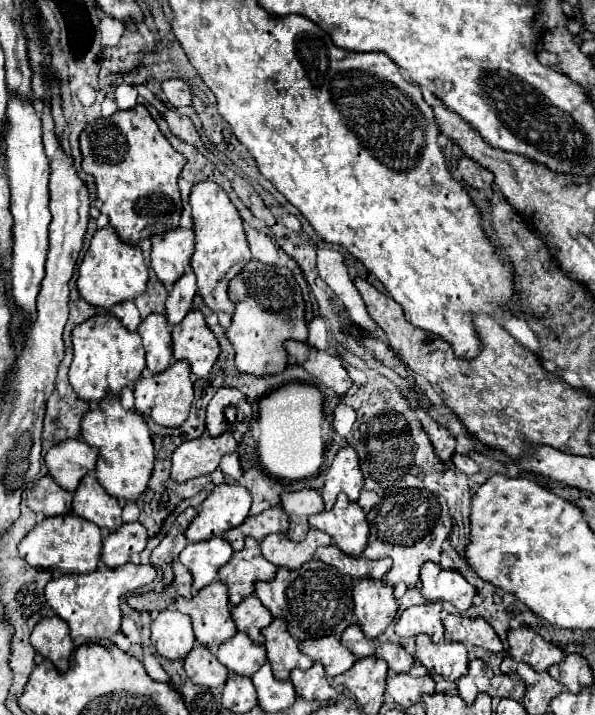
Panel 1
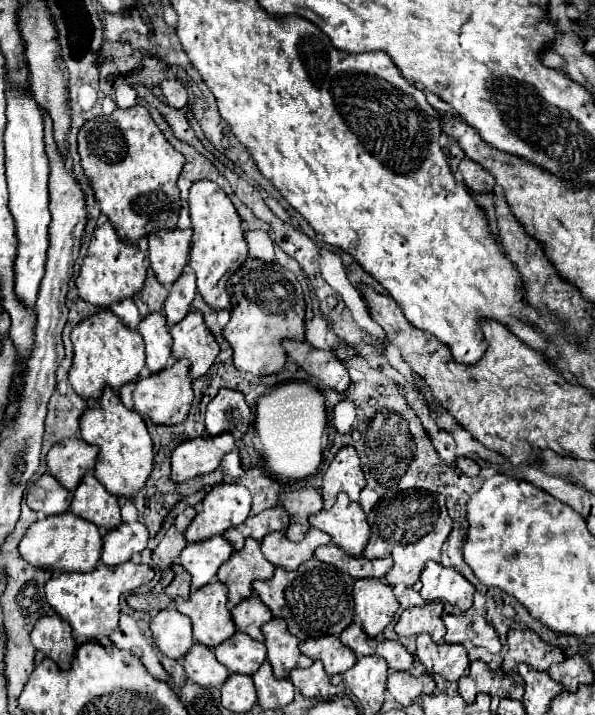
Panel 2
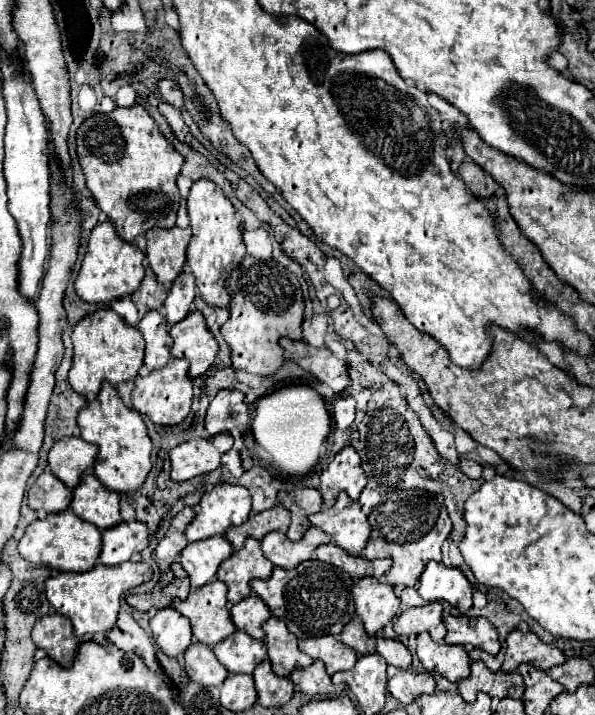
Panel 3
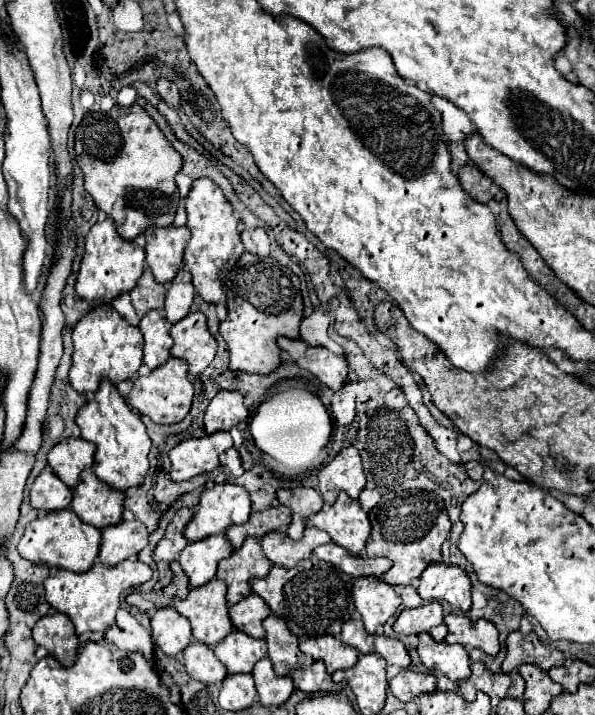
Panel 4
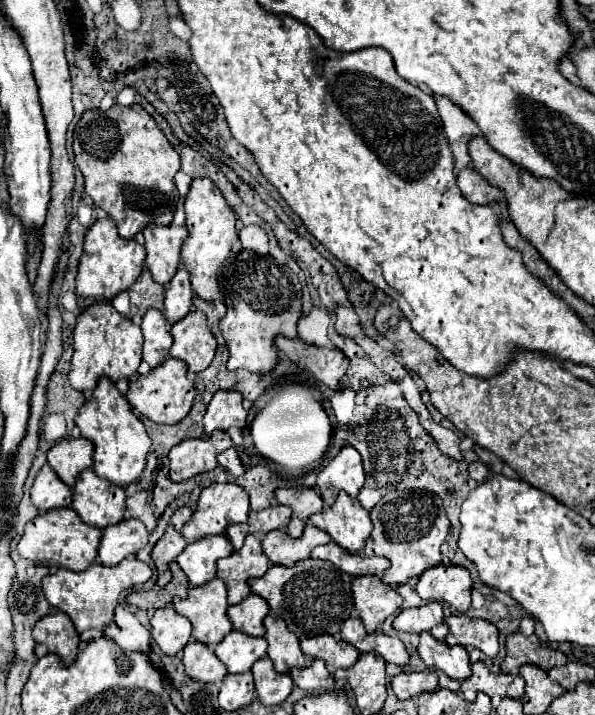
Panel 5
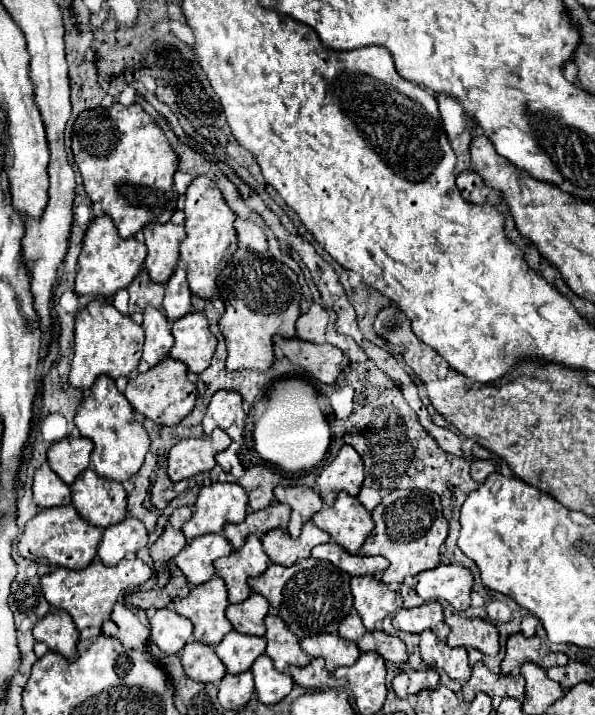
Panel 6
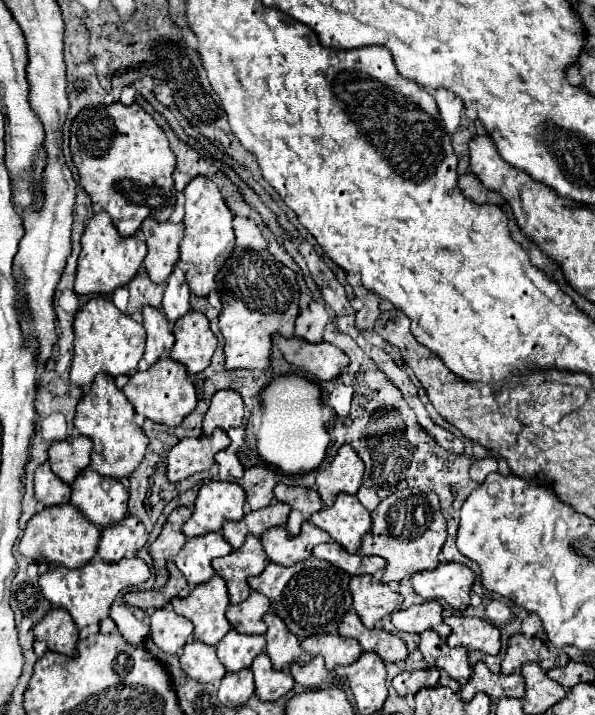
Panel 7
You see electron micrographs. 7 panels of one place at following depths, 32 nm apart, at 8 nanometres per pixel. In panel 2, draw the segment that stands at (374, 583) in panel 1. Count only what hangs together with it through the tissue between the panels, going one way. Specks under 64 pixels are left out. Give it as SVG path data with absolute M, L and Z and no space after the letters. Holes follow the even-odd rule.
M378 578L356 580L354 604L356 616L360 618L364 632L370 638L376 638L394 620L394 614L400 606L392 592L392 586L382 584Z

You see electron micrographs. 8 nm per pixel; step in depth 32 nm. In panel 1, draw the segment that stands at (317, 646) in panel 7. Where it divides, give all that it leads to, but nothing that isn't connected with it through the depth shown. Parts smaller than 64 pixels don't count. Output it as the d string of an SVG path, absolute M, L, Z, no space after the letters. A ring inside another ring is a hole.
M336 636L304 640L300 642L300 652L310 656L314 662L322 662L328 678L350 670L356 662L356 656L352 656L352 652L348 652L348 648L344 648Z

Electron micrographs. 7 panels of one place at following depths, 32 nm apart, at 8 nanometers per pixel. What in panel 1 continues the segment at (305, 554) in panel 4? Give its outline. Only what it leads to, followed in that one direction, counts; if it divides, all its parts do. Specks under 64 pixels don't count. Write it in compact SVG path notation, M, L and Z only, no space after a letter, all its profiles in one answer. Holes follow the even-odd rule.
M310 528L302 542L292 542L282 534L272 534L266 536L260 546L266 560L270 560L274 566L284 566L292 570L312 560L318 546L328 546L328 544L332 544L332 538L326 532Z

